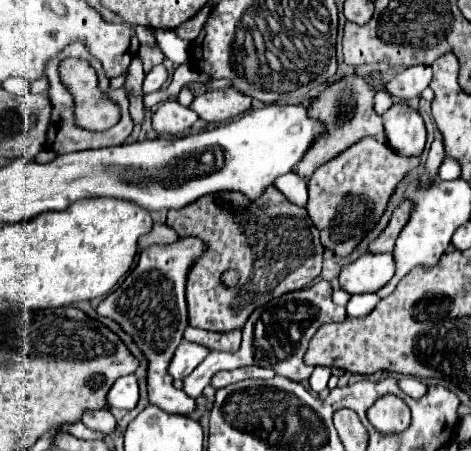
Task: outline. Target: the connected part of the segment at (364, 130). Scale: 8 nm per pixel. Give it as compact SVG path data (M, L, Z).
M357 74L345 76L337 82L333 82L329 88L325 88L307 108L309 116L313 116L325 124L325 136L317 136L317 144L313 144L313 148L309 148L309 152L305 152L305 160L301 160L301 164L297 164L297 168L293 168L293 172L307 178L321 164L327 164L329 160L333 160L333 156L339 156L353 142L359 142L365 136L381 134L383 120L373 108L373 98L375 98L377 90L381 90L381 86L367 82L363 76L357 76Z

